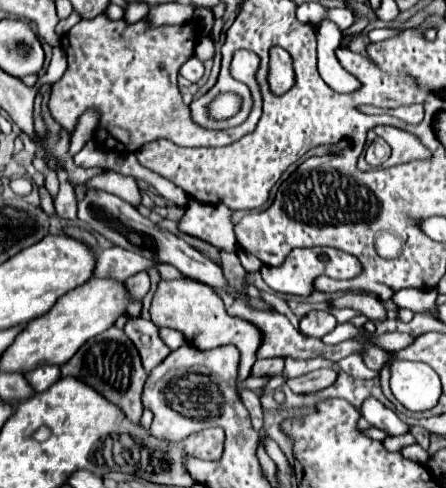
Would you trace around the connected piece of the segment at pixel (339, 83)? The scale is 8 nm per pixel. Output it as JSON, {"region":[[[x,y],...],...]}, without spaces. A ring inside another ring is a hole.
{"region":[[[322,40],[318,44],[318,72],[328,82],[328,86],[336,92],[352,92],[358,90],[358,80],[352,74],[346,74],[342,66],[338,66],[338,60],[334,58],[334,40]]]}

